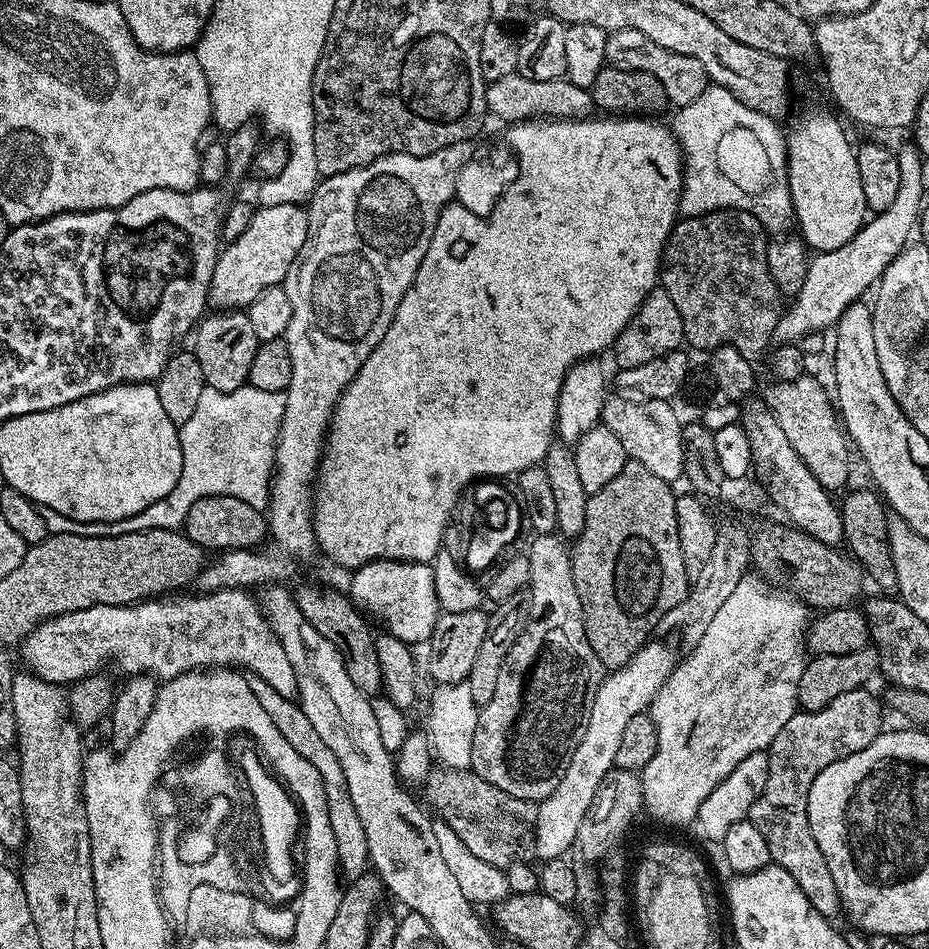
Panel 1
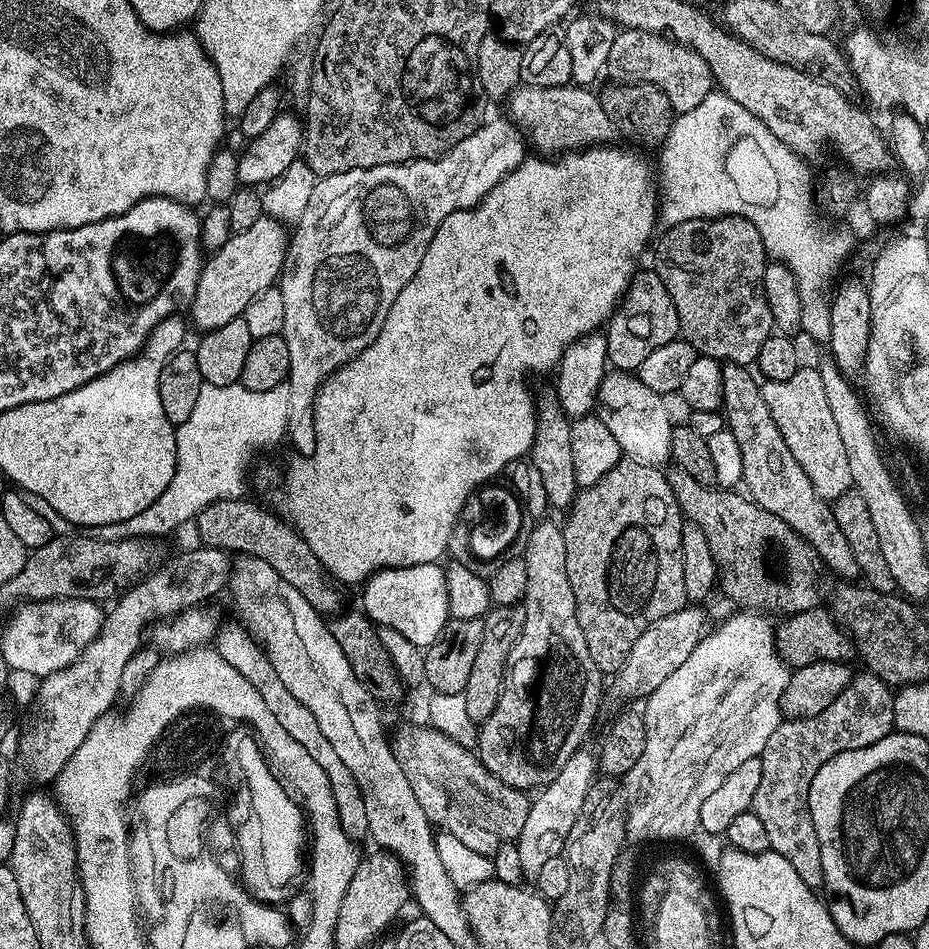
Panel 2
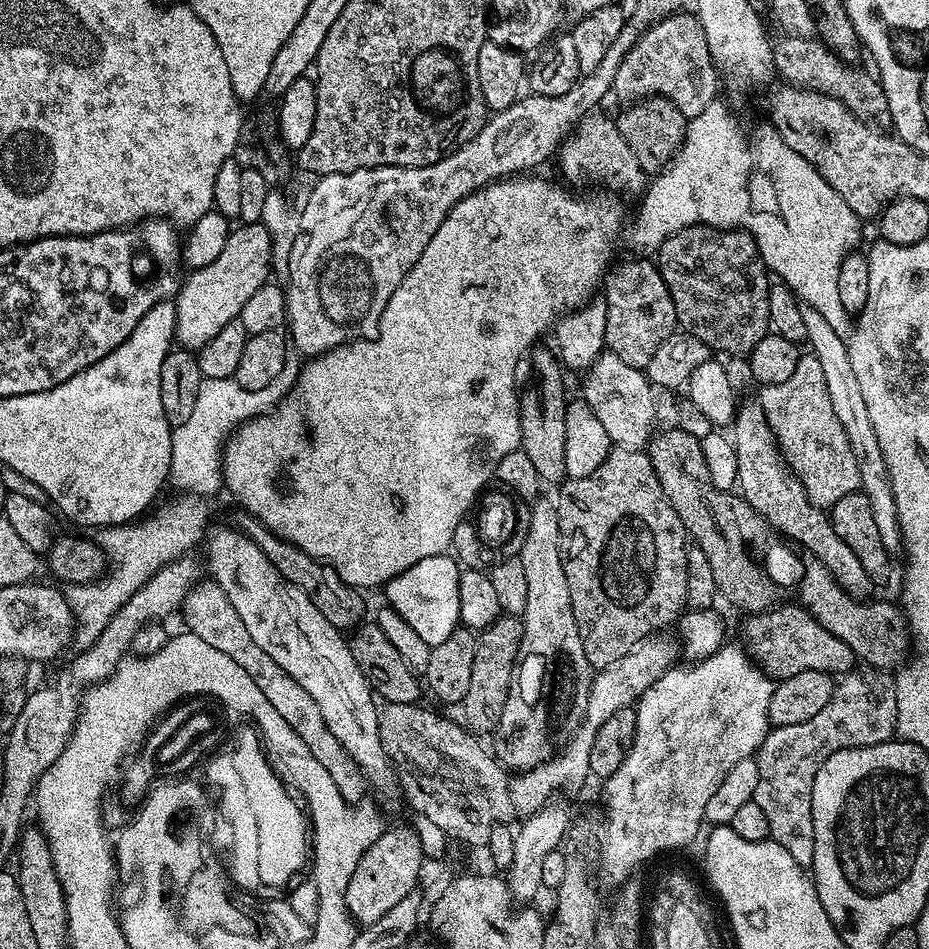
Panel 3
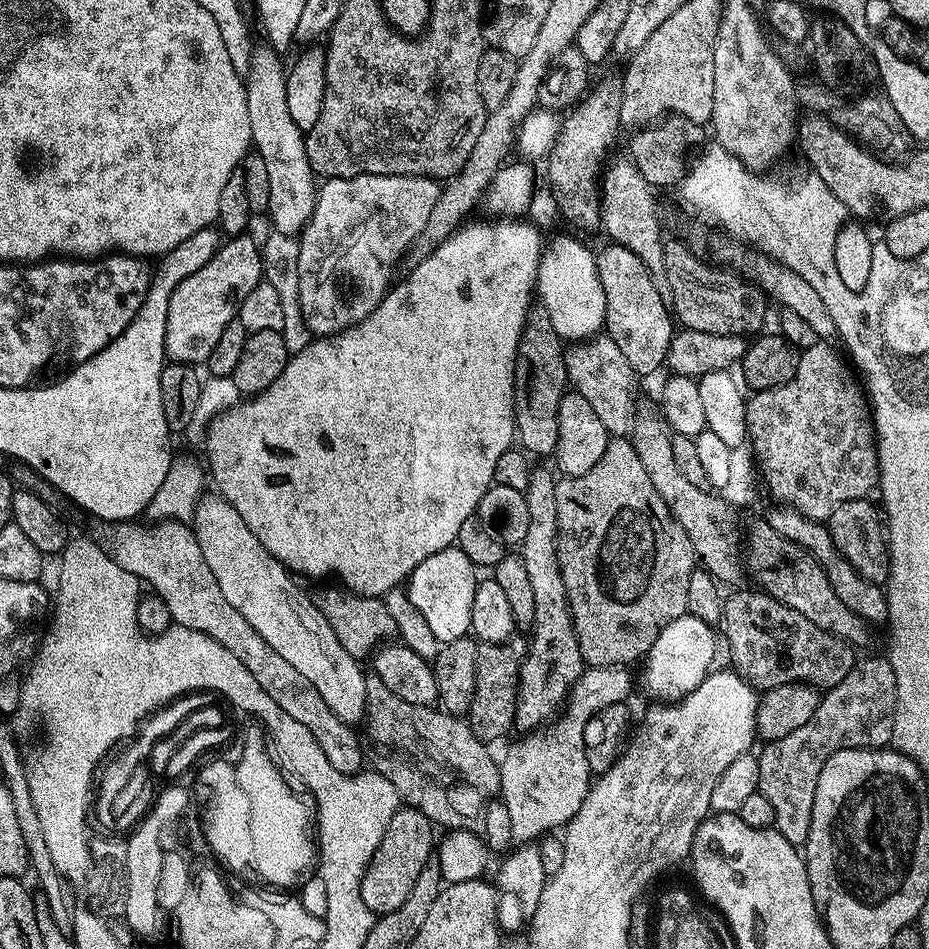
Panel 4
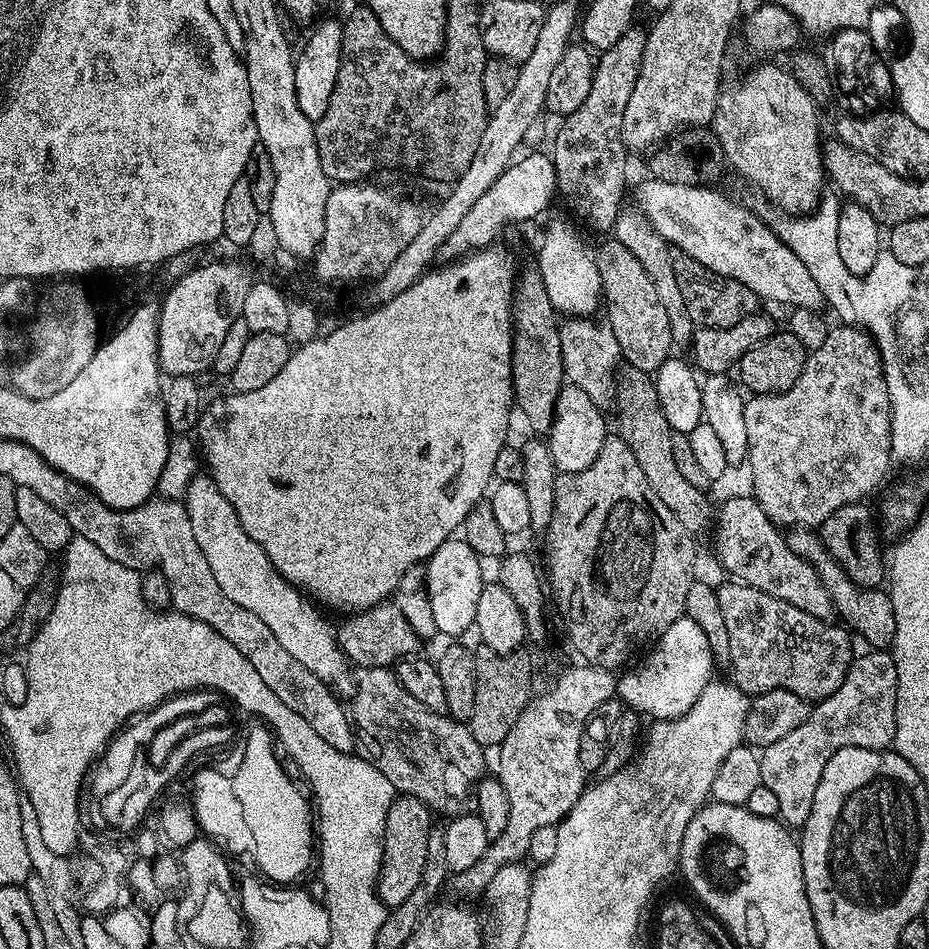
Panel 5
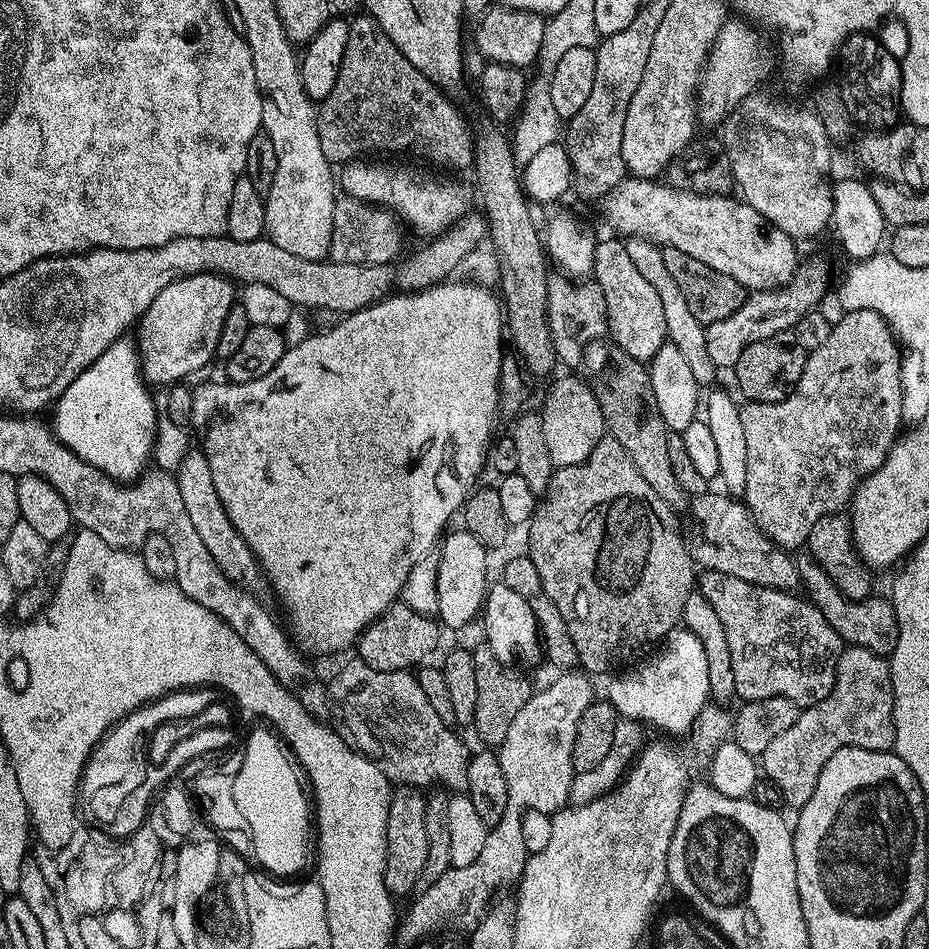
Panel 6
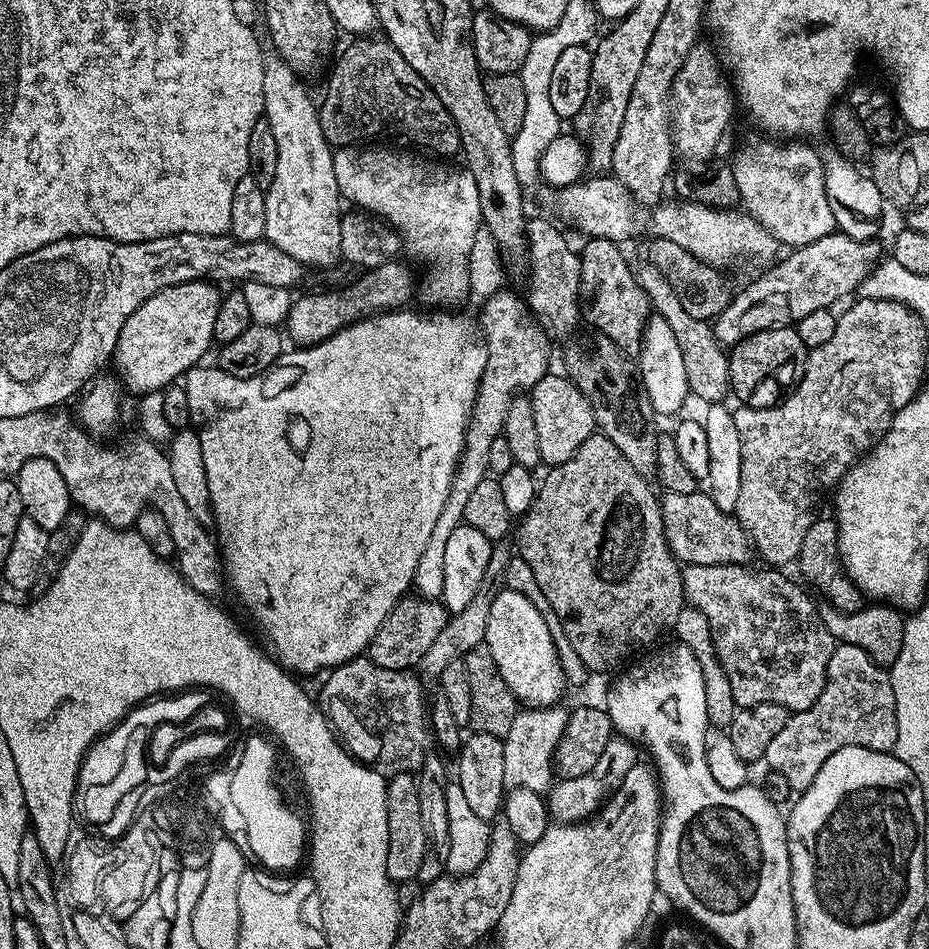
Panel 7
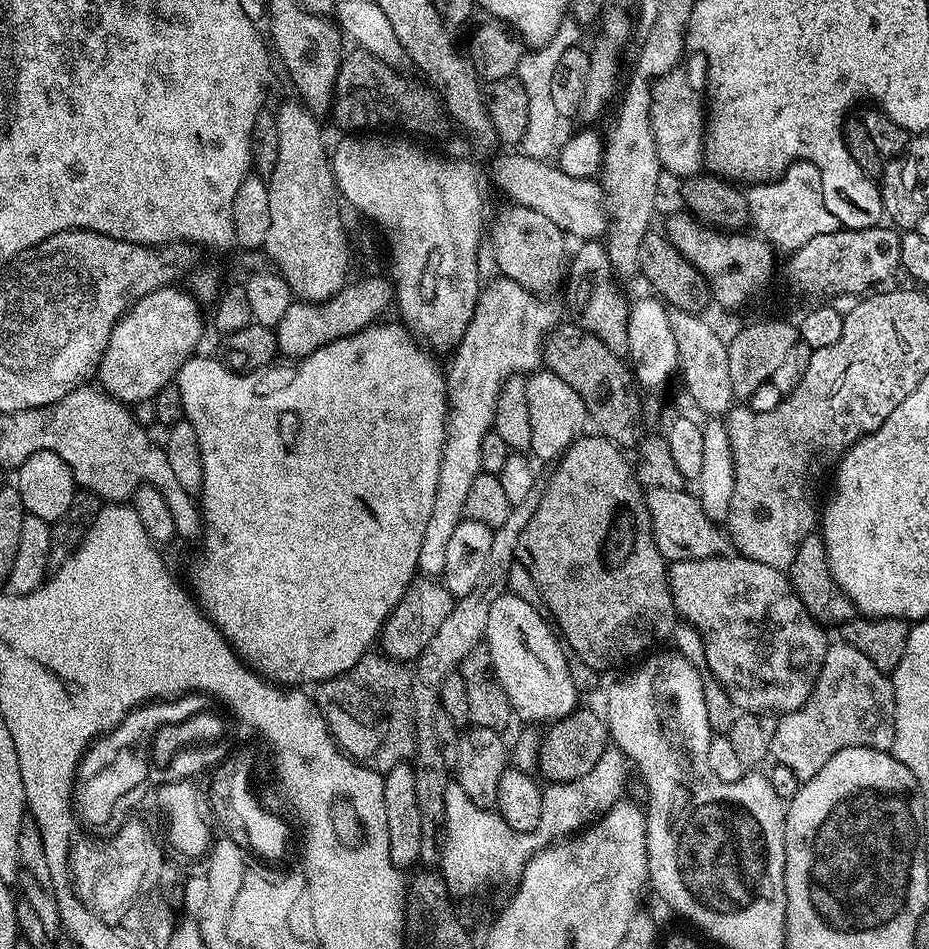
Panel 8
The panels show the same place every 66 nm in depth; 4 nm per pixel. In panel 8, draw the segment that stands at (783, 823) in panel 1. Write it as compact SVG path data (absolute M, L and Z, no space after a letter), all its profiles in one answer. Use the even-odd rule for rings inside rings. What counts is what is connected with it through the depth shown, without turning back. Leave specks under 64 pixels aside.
M843 642L829 643L826 650L826 658L822 662L822 670L816 679L816 685L812 687L812 693L808 701L803 704L798 710L793 712L783 713L776 721L776 729L774 730L774 742L772 743L771 759L777 760L784 768L789 768L794 775L797 776L797 781L803 782L814 778L814 774L818 774L818 770L822 770L822 766L826 766L826 762L830 762L830 758L834 758L834 754L838 754L838 750L846 750L847 748L873 748L879 752L886 752L894 746L894 710L896 703L894 702L895 690L892 688L892 681L882 670L878 670L878 666L874 666L874 662L870 662L870 658L866 658L866 654L862 654L862 650L858 650L854 646Z

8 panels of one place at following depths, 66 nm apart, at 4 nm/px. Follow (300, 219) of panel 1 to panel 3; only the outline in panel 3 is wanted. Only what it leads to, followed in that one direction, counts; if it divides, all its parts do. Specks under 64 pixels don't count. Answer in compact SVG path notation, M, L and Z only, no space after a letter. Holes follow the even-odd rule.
M263 223L240 224L226 238L222 254L215 262L193 268L183 277L180 291L174 297L176 305L175 343L184 350L199 350L230 321L239 317L242 306L258 290L269 283L272 272L272 235Z

